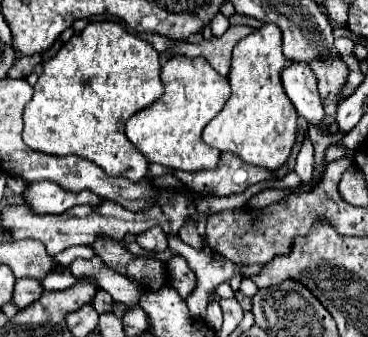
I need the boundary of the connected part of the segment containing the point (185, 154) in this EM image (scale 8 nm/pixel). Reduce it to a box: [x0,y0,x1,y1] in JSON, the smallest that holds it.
[128,56,230,172]

